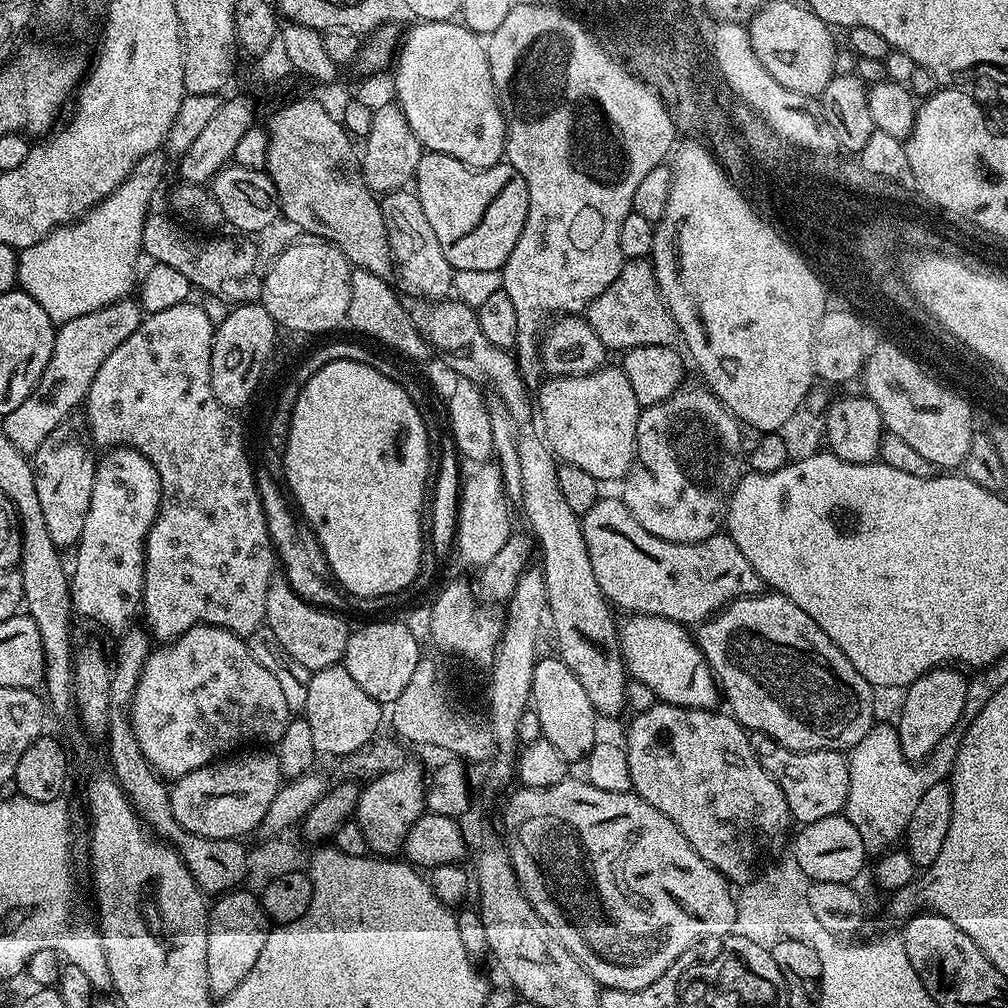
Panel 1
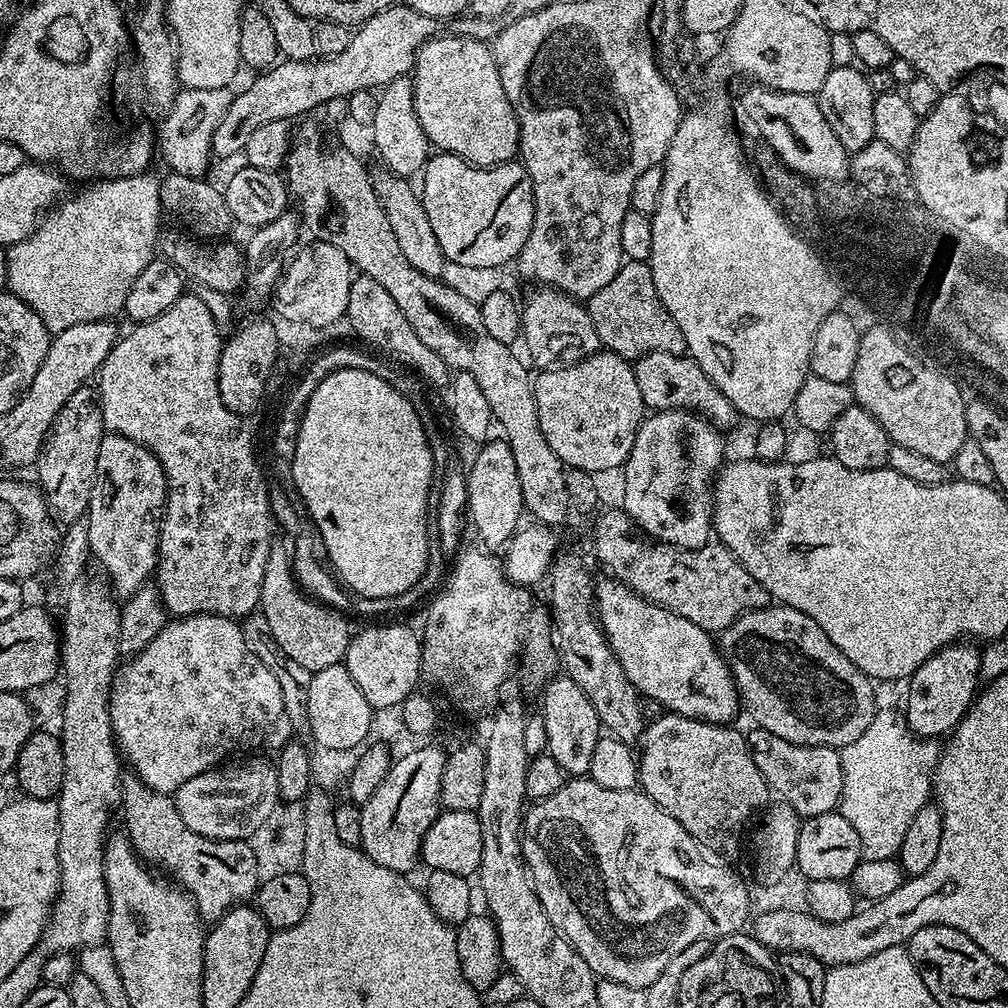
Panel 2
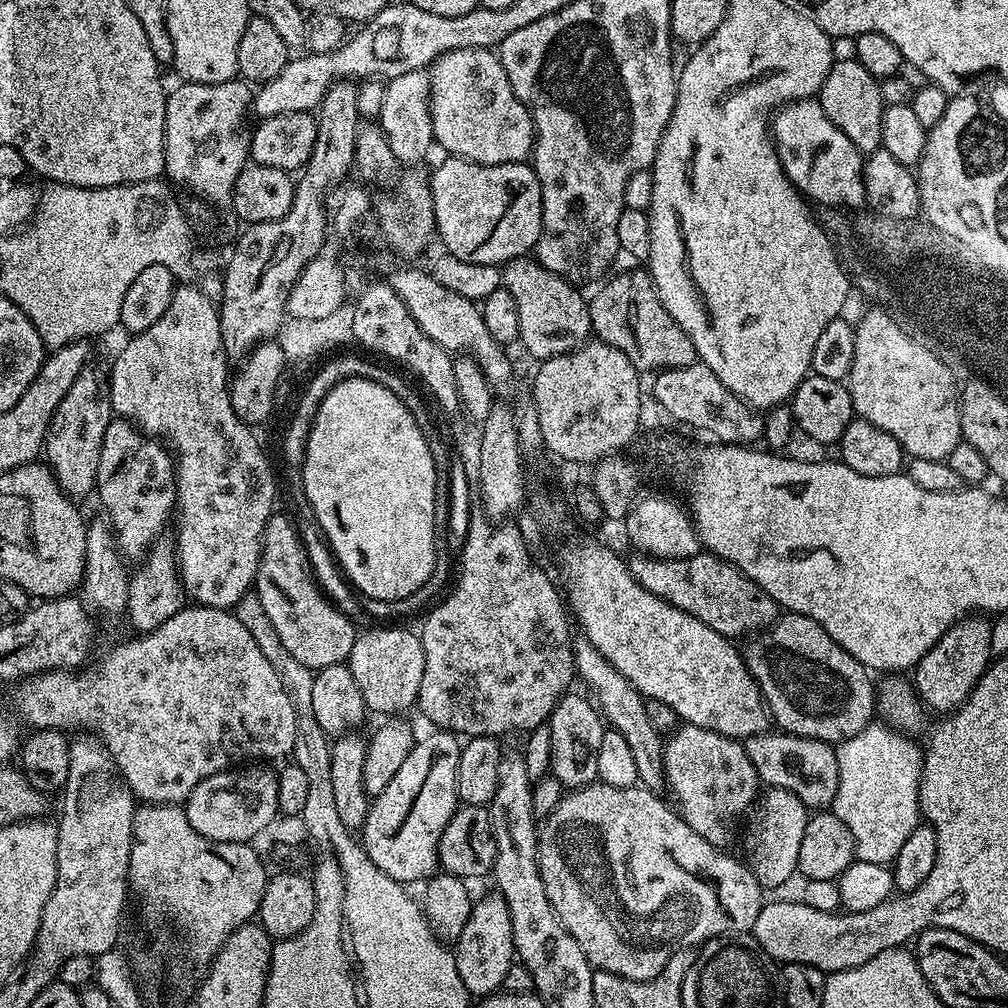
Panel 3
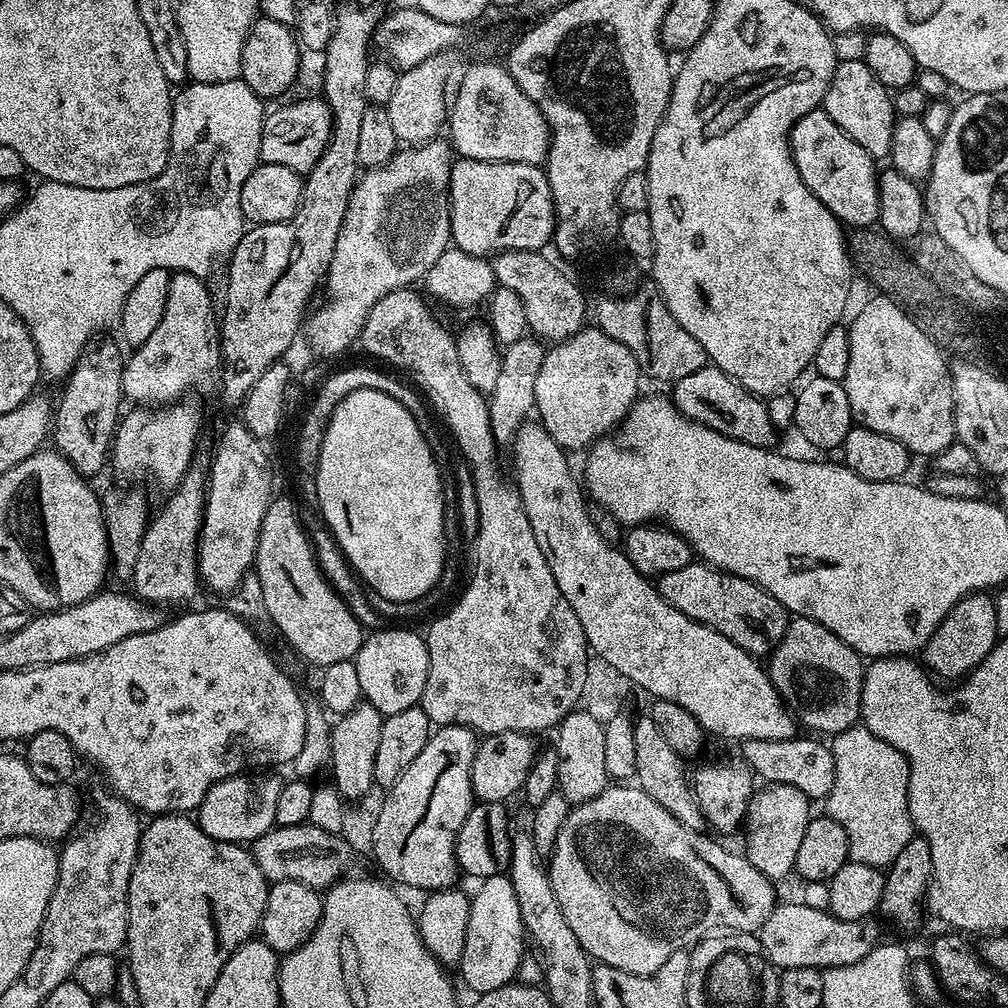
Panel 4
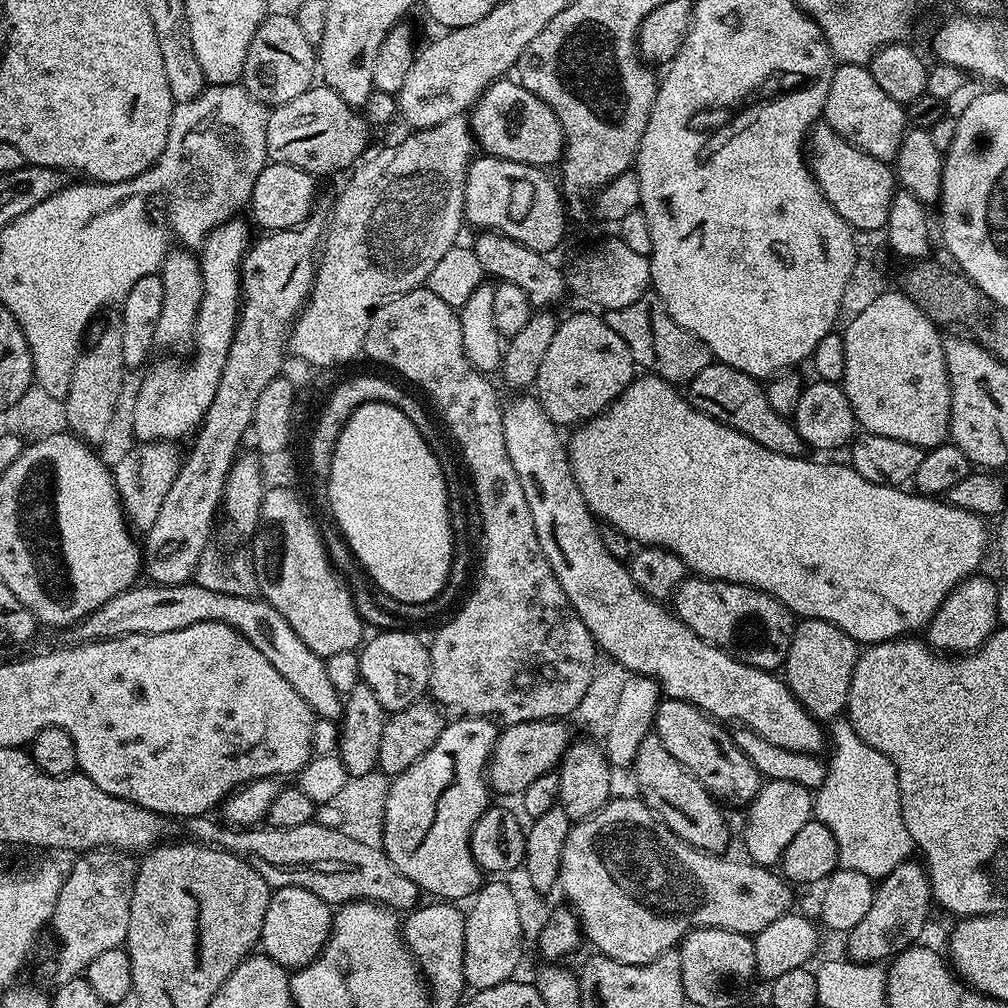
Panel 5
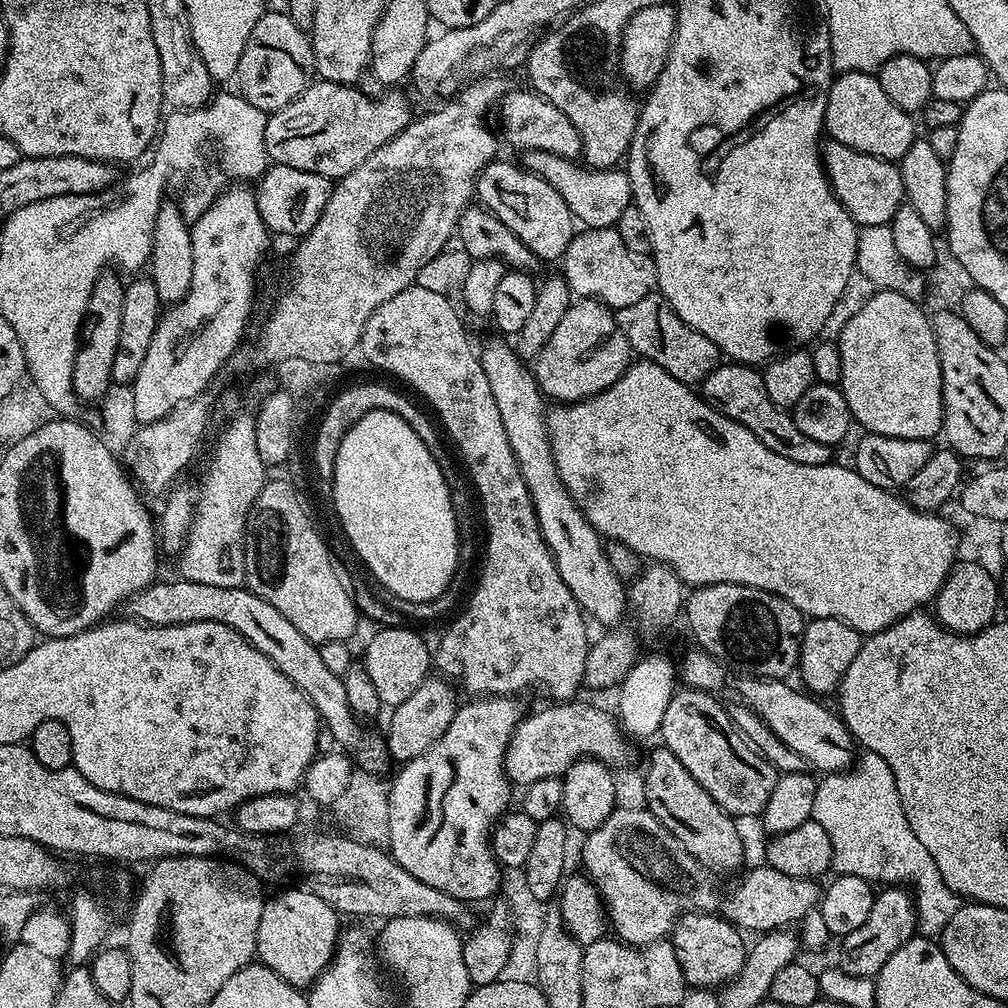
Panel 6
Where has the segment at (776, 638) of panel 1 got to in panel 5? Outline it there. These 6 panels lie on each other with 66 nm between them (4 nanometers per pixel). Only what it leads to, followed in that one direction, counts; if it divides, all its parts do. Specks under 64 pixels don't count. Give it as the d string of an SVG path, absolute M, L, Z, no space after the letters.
M801 619L782 669L788 689L821 721L827 722L848 707L848 683L854 674L858 645L856 639L825 620Z

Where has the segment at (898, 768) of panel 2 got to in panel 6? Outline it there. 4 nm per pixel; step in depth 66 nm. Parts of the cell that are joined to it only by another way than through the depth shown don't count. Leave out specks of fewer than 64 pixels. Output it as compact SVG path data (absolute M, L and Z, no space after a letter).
M865 751L863 755L864 761L861 764L859 761L851 770L825 775L817 783L811 819L816 820L822 830L826 830L832 847L832 868L839 875L856 875L869 882L878 882L880 886L907 886L914 901L919 935L939 937L946 922L950 922L950 918L954 918L954 914L960 909L961 897L942 878L934 858L930 858L930 850L926 850L926 846L922 846L922 842L914 838L914 830L910 830L910 822L904 817L890 766L886 766L886 762L878 758L878 754Z

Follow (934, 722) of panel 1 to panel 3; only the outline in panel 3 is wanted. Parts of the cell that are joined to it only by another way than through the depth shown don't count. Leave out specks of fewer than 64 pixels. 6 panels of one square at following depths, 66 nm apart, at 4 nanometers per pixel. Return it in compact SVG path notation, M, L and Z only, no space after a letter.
M969 614L964 619L952 624L950 630L946 630L946 634L942 634L942 638L938 638L938 642L934 642L934 646L916 663L914 669L916 695L920 697L921 705L925 709L933 708L934 711L940 712L936 714L951 714L964 703L964 699L971 694L974 686L994 659L994 653L990 646L991 633L992 625L983 615Z

